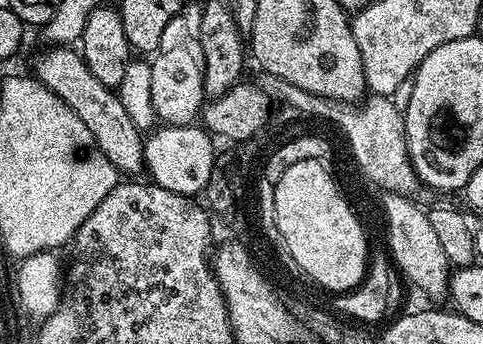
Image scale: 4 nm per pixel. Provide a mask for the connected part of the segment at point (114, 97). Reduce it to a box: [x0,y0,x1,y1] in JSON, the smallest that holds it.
[32,46,146,178]

